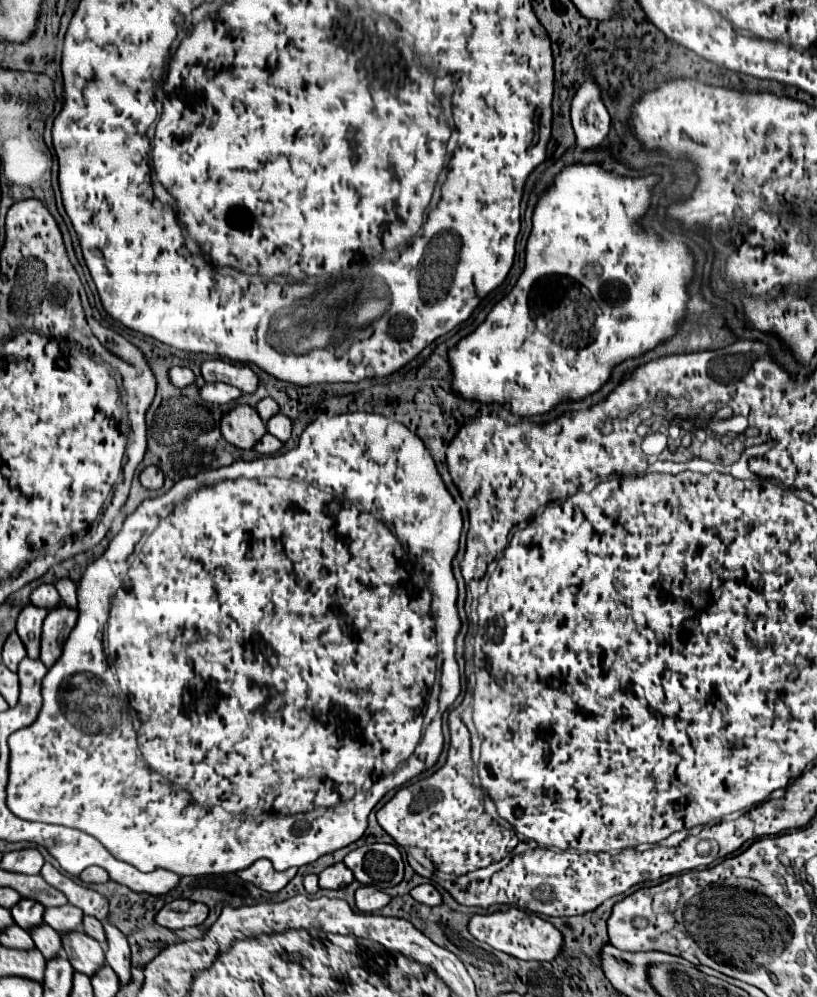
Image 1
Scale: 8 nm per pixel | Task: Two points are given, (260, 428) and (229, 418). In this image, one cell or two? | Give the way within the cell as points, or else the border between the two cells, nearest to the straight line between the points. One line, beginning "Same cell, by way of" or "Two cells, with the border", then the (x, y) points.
Same cell, by way of (244, 423)

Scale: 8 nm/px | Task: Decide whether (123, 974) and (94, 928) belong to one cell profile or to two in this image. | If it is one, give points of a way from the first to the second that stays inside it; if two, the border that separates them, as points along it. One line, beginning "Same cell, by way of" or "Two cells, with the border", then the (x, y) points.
Two cells, with the border (103, 922), (105, 934), (107, 937), (107, 946), (105, 948)

